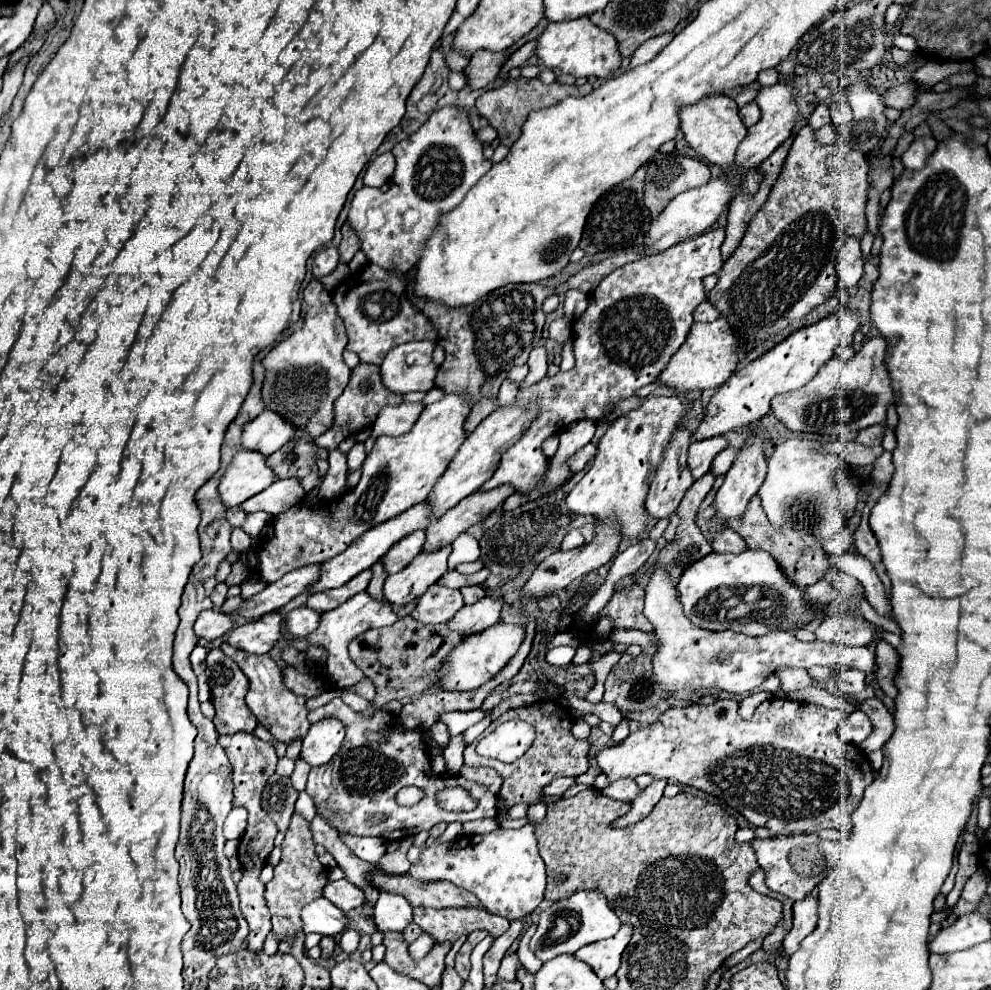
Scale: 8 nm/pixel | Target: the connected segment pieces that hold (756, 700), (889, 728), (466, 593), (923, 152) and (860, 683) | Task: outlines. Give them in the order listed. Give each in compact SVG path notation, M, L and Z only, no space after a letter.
M762 691L744 698L744 700L740 702L740 716L742 716L742 718L750 718L750 714L756 710L758 704L761 704L764 700L768 700L768 698L771 697L771 693Z
M872 698L872 704L860 704L858 710L862 710L864 714L868 714L868 718L872 720L872 726L874 726L872 734L858 748L862 752L866 752L866 754L870 754L874 750L880 750L886 744L886 740L892 736L892 732L894 732L892 714L876 698Z
M464 586L464 588L460 588L460 592L462 592L462 596L464 596L464 604L474 604L474 602L478 602L480 598L486 596L480 586Z
M914 138L908 146L908 150L900 156L902 164L910 170L920 170L926 164L926 158L934 152L936 140L934 138Z
M856 668L844 670L838 678L840 678L838 680L840 690L846 692L846 694L852 694L852 696L858 694L858 692L862 692L864 686L866 686L866 674L862 670L856 670Z

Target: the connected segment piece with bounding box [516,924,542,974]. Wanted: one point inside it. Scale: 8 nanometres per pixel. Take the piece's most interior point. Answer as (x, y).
(531, 964)

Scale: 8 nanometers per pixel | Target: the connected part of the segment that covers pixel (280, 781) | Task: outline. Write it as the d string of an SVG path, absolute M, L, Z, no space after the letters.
M274 774L268 780L262 792L262 808L270 814L270 818L276 822L280 832L286 832L290 826L296 798L298 798L298 792L292 788L290 778L278 776L278 774Z

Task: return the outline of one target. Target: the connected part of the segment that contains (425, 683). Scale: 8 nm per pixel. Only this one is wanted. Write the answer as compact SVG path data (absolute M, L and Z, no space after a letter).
M410 616L400 618L392 626L368 630L360 636L356 636L350 642L350 658L352 662L376 684L376 696L370 702L372 706L362 710L360 714L364 718L370 718L374 712L378 712L382 706L386 706L390 700L404 700L418 696L424 690L434 690L438 668L442 666L446 654L462 640L464 636L458 632L450 632L446 624L434 624L424 626Z

